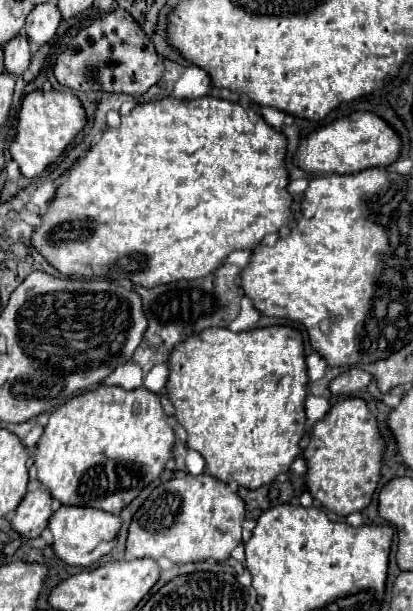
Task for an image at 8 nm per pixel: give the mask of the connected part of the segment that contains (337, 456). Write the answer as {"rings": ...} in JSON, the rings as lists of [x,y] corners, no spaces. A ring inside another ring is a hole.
{"rings":[[[338,400],[326,414],[326,418],[314,426],[310,444],[304,450],[304,458],[308,460],[306,486],[324,508],[340,516],[364,510],[372,502],[372,496],[380,482],[384,454],[386,440],[378,428],[376,414],[370,412],[366,400]]]}

